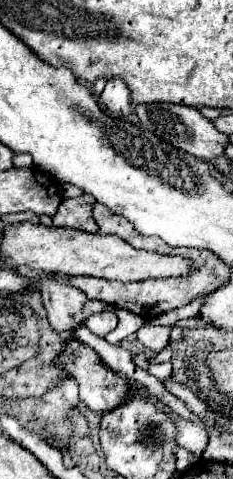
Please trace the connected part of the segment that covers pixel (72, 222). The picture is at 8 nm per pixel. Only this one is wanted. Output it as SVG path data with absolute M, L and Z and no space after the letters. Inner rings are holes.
M82 194L76 198L62 200L54 214L54 226L56 228L78 228L78 230L98 230L94 218L92 218L92 196Z

